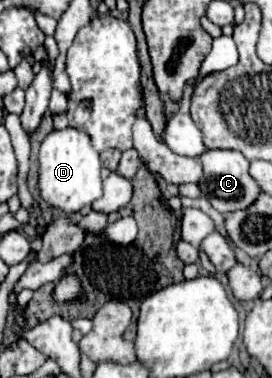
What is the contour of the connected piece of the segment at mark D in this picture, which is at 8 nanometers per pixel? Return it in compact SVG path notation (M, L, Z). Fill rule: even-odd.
M72 126L64 130L52 130L40 146L40 196L54 208L64 210L64 214L74 214L82 210L86 204L92 204L100 198L100 170L100 154L92 146L92 140L86 132Z

